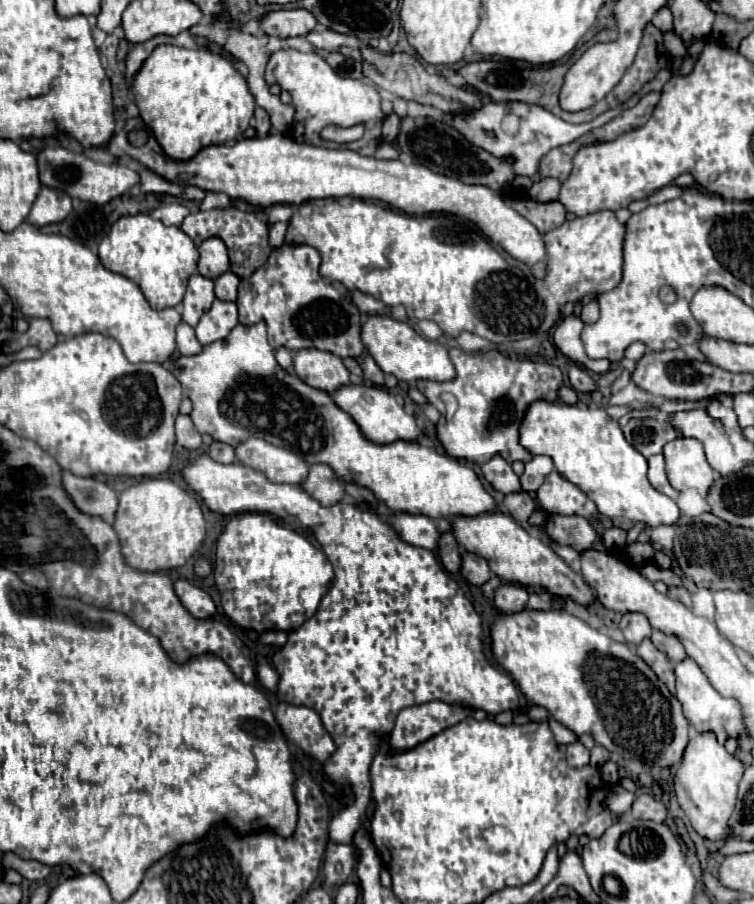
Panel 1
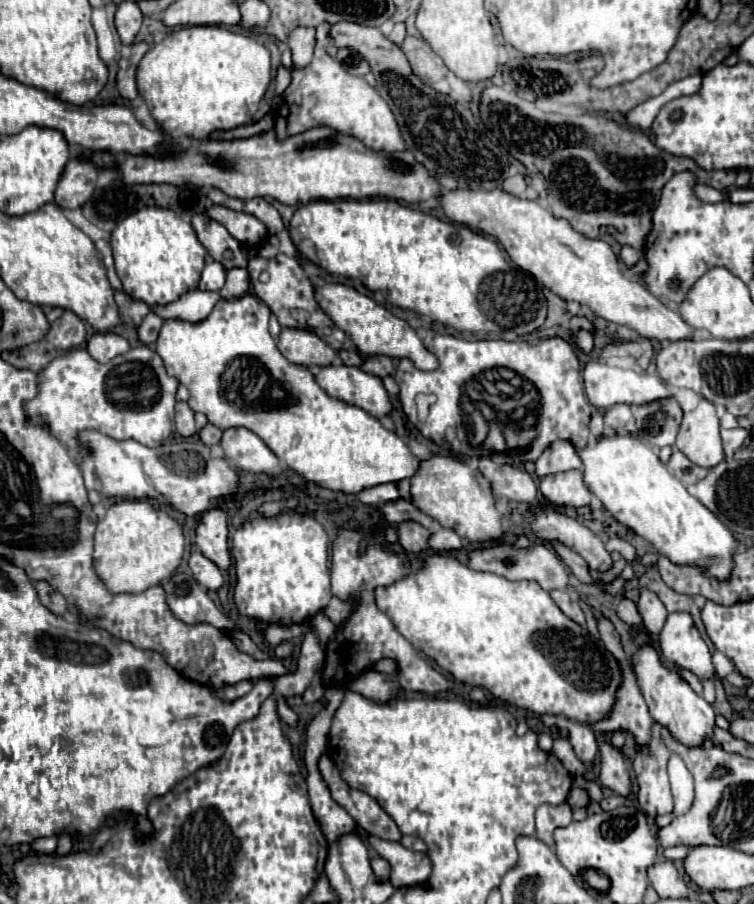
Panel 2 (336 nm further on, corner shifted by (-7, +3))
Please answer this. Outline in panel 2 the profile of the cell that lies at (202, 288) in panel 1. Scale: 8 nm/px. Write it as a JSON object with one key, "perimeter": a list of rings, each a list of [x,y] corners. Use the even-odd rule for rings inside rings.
{"perimeter":[[[208,261],[204,271],[202,271],[202,279],[200,279],[198,289],[202,289],[202,291],[220,291],[224,287],[224,281],[226,281],[224,267],[220,263]]]}

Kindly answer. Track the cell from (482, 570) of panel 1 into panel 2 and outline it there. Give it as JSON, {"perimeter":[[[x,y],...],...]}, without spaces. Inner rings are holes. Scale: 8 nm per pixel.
{"perimeter":[[[438,529],[430,537],[430,547],[438,553],[454,551],[454,549],[462,549],[462,539],[450,529]]]}

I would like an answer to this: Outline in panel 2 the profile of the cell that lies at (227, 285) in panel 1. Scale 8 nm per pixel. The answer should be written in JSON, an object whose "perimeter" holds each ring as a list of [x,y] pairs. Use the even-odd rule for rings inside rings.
{"perimeter":[[[230,269],[226,273],[226,285],[220,289],[222,299],[234,299],[246,295],[250,289],[250,277],[246,269]]]}

